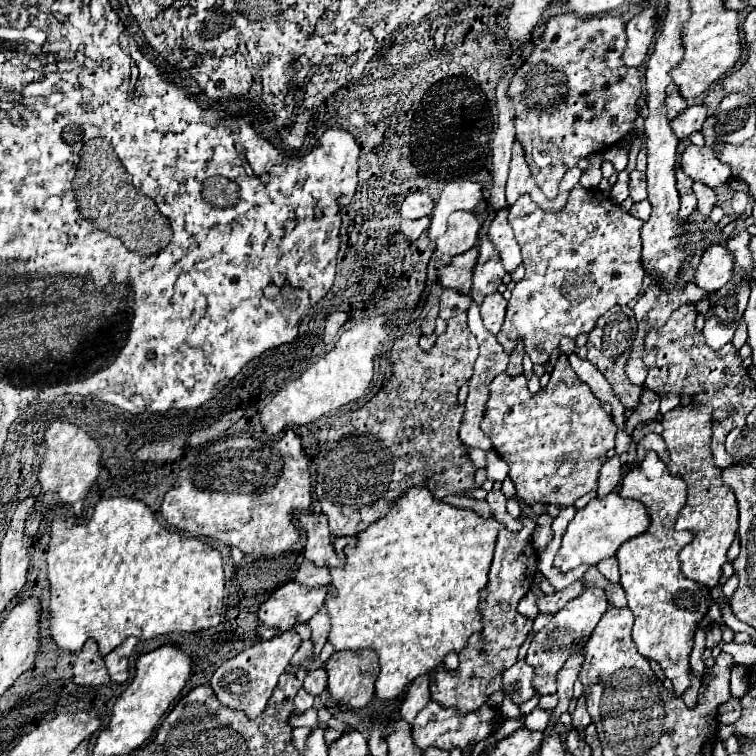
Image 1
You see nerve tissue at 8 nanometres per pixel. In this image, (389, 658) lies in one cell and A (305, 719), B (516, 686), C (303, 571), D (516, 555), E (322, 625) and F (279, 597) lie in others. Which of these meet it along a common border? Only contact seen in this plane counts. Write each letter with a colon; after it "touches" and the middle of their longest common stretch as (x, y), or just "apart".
A: apart
B: apart
C: touches (330, 576)
D: touches (486, 582)
E: touches (329, 620)
F: touches (327, 594)

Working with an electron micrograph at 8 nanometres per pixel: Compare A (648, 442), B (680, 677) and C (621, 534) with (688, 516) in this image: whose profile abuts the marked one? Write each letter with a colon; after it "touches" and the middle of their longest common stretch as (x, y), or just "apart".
A: touches (666, 447)
B: touches (684, 529)
C: apart

